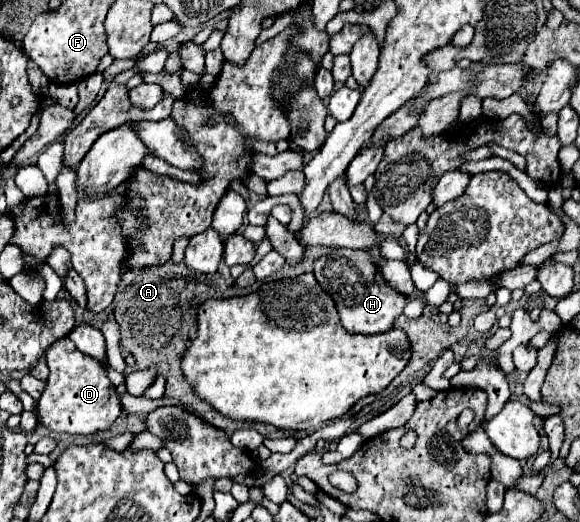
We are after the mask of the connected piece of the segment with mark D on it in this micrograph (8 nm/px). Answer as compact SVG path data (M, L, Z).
M68 337L55 341L47 349L45 359L51 373L45 391L37 401L41 423L53 431L63 431L69 435L93 435L97 431L111 429L115 419L121 415L121 405L115 387L111 399L111 381L103 365L89 355L81 355Z

